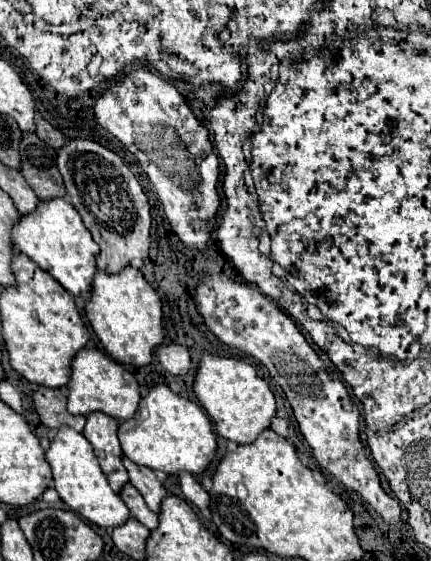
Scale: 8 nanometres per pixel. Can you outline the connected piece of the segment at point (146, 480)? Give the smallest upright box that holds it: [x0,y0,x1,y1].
[122,458,168,514]

